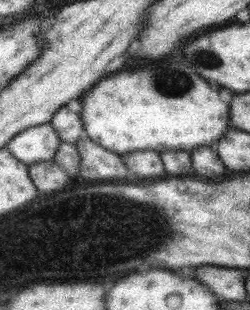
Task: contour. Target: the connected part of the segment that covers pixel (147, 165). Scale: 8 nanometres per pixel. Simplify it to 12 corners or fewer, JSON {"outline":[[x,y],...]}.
{"outline":[[138,150],[122,154],[131,177],[168,176],[160,153]]}

